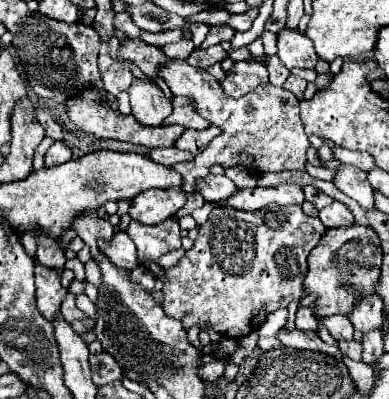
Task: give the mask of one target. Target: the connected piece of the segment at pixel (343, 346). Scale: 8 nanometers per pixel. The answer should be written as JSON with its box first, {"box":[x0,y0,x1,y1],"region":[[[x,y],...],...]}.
{"box":[337,340,363,360],"region":[[[341,340],[341,342],[337,342],[337,344],[339,344],[339,350],[341,350],[343,354],[347,354],[349,358],[361,360],[361,352],[363,352],[361,342],[357,342],[357,340]]]}

